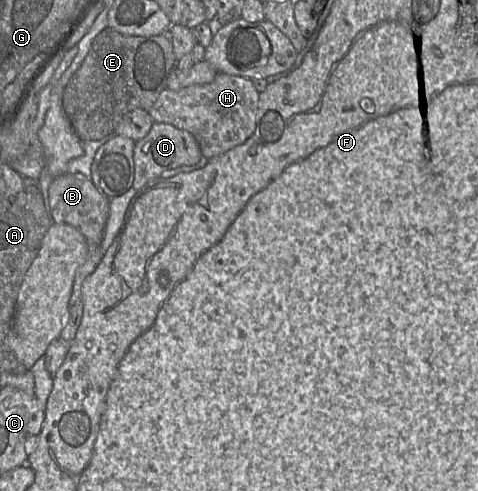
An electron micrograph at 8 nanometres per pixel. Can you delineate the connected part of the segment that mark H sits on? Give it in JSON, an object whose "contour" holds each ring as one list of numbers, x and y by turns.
{"contour":[[217,73,211,83,162,91,148,111,154,122,171,124,192,134,210,160,243,144,254,132,259,94,251,79]]}

